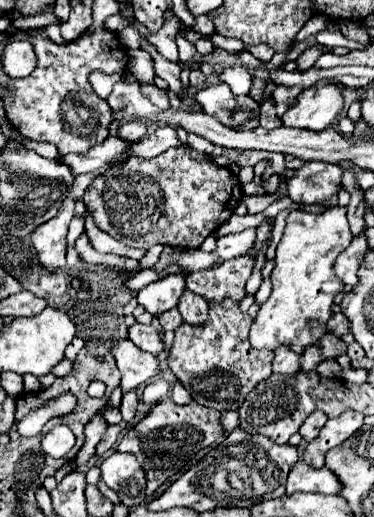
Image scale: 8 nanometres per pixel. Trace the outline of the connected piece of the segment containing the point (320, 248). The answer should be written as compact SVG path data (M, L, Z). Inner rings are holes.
M329 206L319 214L301 210L289 212L283 238L277 246L277 264L271 274L273 292L251 326L249 340L255 348L275 350L283 344L293 352L303 354L307 344L313 344L327 334L325 324L331 318L333 298L343 290L341 280L333 272L333 262L351 240L347 208L343 206Z

